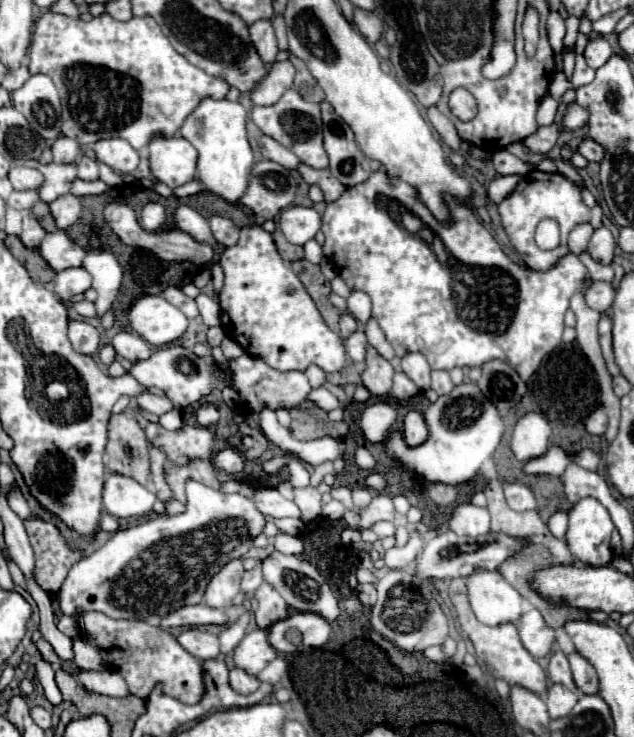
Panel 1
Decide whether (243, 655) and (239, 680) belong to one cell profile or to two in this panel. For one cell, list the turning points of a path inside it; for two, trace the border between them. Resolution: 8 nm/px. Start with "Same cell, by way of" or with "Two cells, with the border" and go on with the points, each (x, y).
Two cells, with the border (232, 666), (244, 669), (248, 674), (250, 674), (250, 676), (257, 676)

